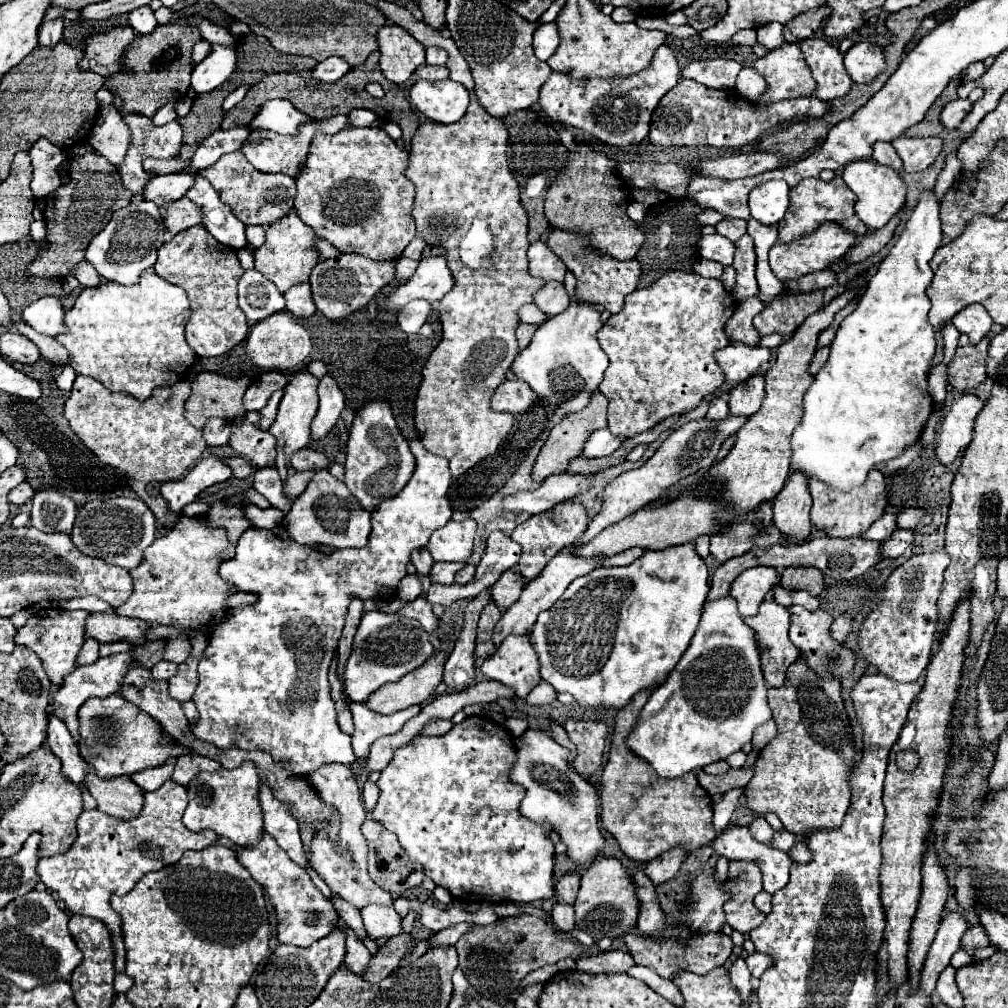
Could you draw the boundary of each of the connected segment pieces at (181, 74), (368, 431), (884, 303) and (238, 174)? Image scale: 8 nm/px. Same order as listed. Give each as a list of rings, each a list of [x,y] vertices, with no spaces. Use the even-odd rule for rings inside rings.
[[[186,24],[158,26],[152,34],[136,36],[134,44],[122,54],[120,64],[124,70],[106,78],[104,88],[122,100],[120,112],[142,114],[152,118],[158,108],[168,102],[178,102],[188,94],[192,74],[192,46],[200,40],[200,32]]]
[[[370,402],[358,410],[346,446],[346,476],[344,484],[358,498],[362,508],[374,510],[384,498],[394,498],[412,478],[416,462],[402,436],[390,408],[384,402]],[[358,444],[358,446],[352,446]]]
[[[922,192],[902,236],[870,276],[856,310],[836,330],[830,358],[804,394],[804,414],[790,440],[790,472],[802,472],[808,480],[816,478],[840,492],[850,492],[850,488],[866,482],[870,468],[902,456],[922,436],[928,416],[934,410],[934,400],[928,394],[928,372],[936,356],[936,332],[928,322],[930,298],[926,296],[926,288],[932,282],[928,264],[936,248],[942,246],[938,212],[934,192]]]
[[[240,150],[224,154],[216,164],[212,164],[206,170],[200,170],[202,176],[208,178],[212,188],[218,192],[220,200],[228,204],[238,216],[240,222],[248,224],[260,224],[260,226],[270,226],[278,222],[282,216],[286,216],[292,210],[294,196],[296,196],[296,184],[294,178],[286,174],[266,174],[258,172],[252,168],[252,164],[244,158]]]

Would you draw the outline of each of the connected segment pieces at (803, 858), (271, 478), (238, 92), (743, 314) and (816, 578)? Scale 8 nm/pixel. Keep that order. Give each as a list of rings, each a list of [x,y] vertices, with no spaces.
[[[798,840],[798,844],[790,850],[790,858],[794,862],[808,862],[812,856],[810,856],[810,848],[806,848],[806,840]]]
[[[260,468],[254,472],[252,486],[278,510],[288,512],[292,502],[282,494],[282,480],[274,468]]]
[[[240,86],[240,88],[236,88],[234,92],[230,92],[228,96],[226,96],[226,100],[224,100],[224,104],[222,104],[222,108],[224,108],[224,112],[228,112],[230,108],[234,108],[242,98],[244,98],[244,94],[248,92],[248,86]]]
[[[756,296],[750,300],[744,300],[738,304],[736,312],[732,314],[732,318],[726,322],[726,336],[730,342],[740,342],[746,346],[758,346],[760,336],[752,326],[752,320],[756,314],[760,314],[764,310],[762,300],[758,300]]]
[[[786,568],[780,576],[780,586],[786,590],[806,590],[812,596],[818,596],[824,590],[822,572],[818,568]]]

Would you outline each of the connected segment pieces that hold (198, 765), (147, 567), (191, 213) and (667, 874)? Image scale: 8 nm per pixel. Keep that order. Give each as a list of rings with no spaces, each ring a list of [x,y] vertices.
[[[186,754],[182,758],[176,758],[176,768],[174,768],[172,780],[180,786],[188,786],[188,782],[194,780],[194,776],[198,772],[212,772],[218,768],[220,768],[220,764],[212,758],[204,758],[198,754]]]
[[[180,518],[172,532],[164,538],[154,540],[154,544],[144,552],[144,562],[130,570],[134,578],[132,596],[116,610],[122,616],[140,618],[152,624],[178,624],[184,628],[182,636],[168,638],[164,658],[182,664],[190,656],[190,636],[202,632],[212,634],[214,624],[226,616],[226,598],[236,592],[234,586],[218,576],[218,566],[226,558],[234,556],[222,528],[210,528],[194,518]]]
[[[186,196],[180,198],[178,202],[170,202],[164,210],[162,210],[162,218],[164,224],[168,226],[168,230],[172,234],[178,234],[182,230],[188,230],[192,226],[200,226],[202,224],[202,208],[198,208],[192,200],[188,200]]]
[[[672,848],[670,852],[664,852],[662,856],[658,856],[656,860],[648,862],[646,866],[646,876],[654,882],[654,884],[662,884],[670,878],[676,876],[678,868],[682,866],[682,860],[688,856],[686,848]]]

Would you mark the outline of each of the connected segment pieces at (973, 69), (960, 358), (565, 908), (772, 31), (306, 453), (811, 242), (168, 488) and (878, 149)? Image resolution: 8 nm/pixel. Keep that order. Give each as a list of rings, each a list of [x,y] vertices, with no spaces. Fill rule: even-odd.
[[[984,62],[970,64],[970,68],[966,68],[966,72],[962,72],[962,78],[964,78],[964,80],[978,80],[978,78],[980,78],[984,72],[986,72]]]
[[[960,336],[956,356],[948,366],[948,382],[958,390],[974,390],[986,380],[986,350],[990,336],[980,344],[970,344],[968,336]]]
[[[556,902],[550,916],[560,932],[570,932],[574,928],[574,908],[570,904]]]
[[[768,24],[768,26],[762,26],[758,28],[758,42],[768,48],[768,50],[778,50],[786,40],[784,40],[784,34],[782,34],[782,24]]]
[[[302,448],[302,452],[296,452],[292,456],[292,468],[294,470],[322,470],[322,468],[328,468],[328,458],[322,452],[316,452],[312,448]]]
[[[834,222],[822,224],[818,230],[806,236],[800,236],[798,240],[792,240],[790,244],[782,244],[782,240],[778,240],[770,250],[770,268],[774,276],[778,276],[778,280],[782,282],[798,280],[804,274],[828,268],[832,262],[842,258],[854,244],[858,244],[858,236],[854,236],[852,232],[846,232],[846,228],[842,228],[840,224],[834,224]]]
[[[206,456],[194,468],[190,468],[184,478],[174,480],[174,482],[164,482],[160,492],[168,500],[170,510],[182,512],[182,506],[194,502],[194,498],[204,488],[224,482],[230,476],[232,476],[232,472],[220,456]]]
[[[878,142],[878,144],[874,144],[874,154],[872,154],[872,158],[874,158],[878,164],[890,166],[890,168],[894,168],[896,172],[902,172],[902,160],[900,160],[900,156],[896,154],[896,150],[892,148],[890,142]]]

